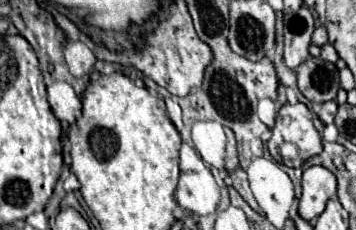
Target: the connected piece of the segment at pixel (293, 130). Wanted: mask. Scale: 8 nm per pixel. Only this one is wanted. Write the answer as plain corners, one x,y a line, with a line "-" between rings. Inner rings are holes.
286,103
280,107
276,115
276,123
272,127
272,137
268,139
270,155
288,167
301,167
306,159
318,155
322,149
322,137
312,123
312,113
304,103
-
284,141
294,143
298,155
294,158
282,159
280,145

